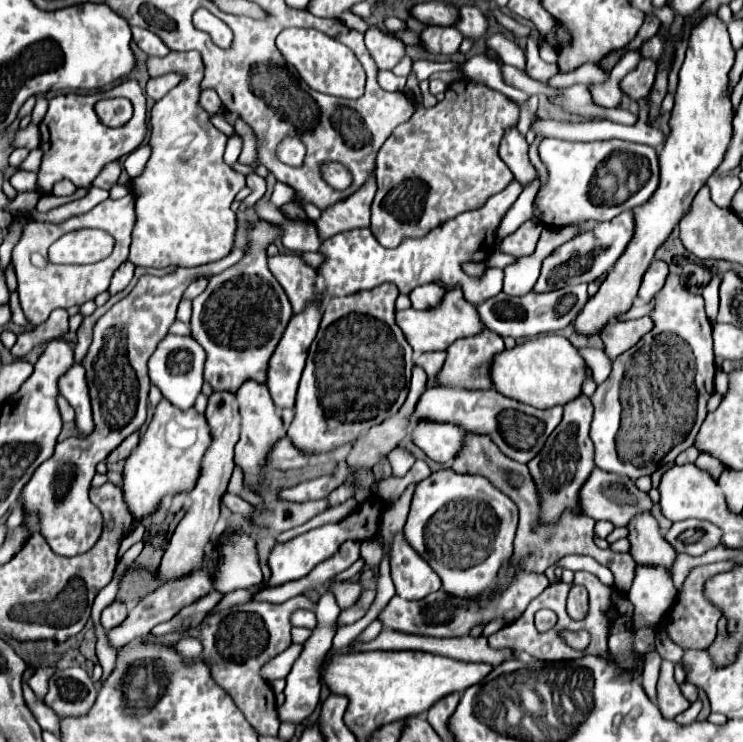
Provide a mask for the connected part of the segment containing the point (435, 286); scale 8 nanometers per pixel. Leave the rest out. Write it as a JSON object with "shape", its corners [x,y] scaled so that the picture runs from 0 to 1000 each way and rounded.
{"shape":[[[572,381],[567,387],[559,387],[553,392],[553,406],[556,406],[556,416],[580,416],[580,414],[591,414],[591,408],[596,406],[596,398],[602,395],[602,389],[591,381]]]}

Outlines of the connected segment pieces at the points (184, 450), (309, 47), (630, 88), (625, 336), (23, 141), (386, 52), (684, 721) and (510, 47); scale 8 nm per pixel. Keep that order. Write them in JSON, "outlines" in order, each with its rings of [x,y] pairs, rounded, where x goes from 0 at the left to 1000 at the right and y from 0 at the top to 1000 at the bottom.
{"outlines":[[[[217,538],[206,567],[201,570],[195,586],[190,589],[184,605],[171,616],[168,632],[166,632],[166,670],[168,670],[168,678],[174,681],[176,694],[179,694],[176,713],[192,697],[201,697],[219,670],[230,670],[236,664],[254,662],[260,656],[262,640],[268,640],[268,619],[273,616],[276,605],[279,605],[279,567],[276,567],[276,562],[265,559],[262,551],[236,554],[236,549],[230,549],[230,543],[225,543],[225,538]]],[[[384,39],[373,50],[373,66],[378,69],[381,80],[402,96],[405,106],[419,120],[464,133],[483,133],[489,128],[491,96],[483,80],[478,80],[478,71],[470,63],[451,55],[448,50],[424,39]]],[[[863,80],[857,93],[852,98],[844,98],[841,106],[836,109],[836,123],[849,133],[873,128],[882,109],[882,98],[884,98],[884,85],[879,80],[871,80],[871,82]]],[[[873,425],[860,427],[860,430],[830,433],[828,438],[814,441],[814,446],[809,446],[809,457],[814,462],[814,476],[822,484],[828,484],[838,473],[849,470],[876,443],[879,443],[879,430]]],[[[42,166],[36,174],[28,174],[20,179],[15,195],[17,198],[36,198],[36,201],[50,198],[52,195],[52,174]]],[[[499,31],[491,44],[491,61],[515,96],[526,96],[545,77],[545,61],[532,50],[521,50],[505,31]]],[[[938,942],[923,958],[908,966],[908,972],[915,977],[927,977],[937,972],[939,962],[945,956],[945,946]]],[[[677,44],[658,47],[655,50],[655,63],[666,66],[680,88],[690,88],[690,90],[707,93],[707,71],[704,71],[704,66],[693,55],[682,53]]]]}

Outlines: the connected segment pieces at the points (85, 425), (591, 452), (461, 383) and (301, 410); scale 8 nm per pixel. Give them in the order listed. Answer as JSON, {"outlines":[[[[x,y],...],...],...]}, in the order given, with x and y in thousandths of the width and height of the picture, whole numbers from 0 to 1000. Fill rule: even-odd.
{"outlines":[[[[98,492],[85,511],[79,511],[79,527],[93,540],[93,546],[101,551],[104,562],[104,578],[117,586],[125,581],[125,565],[122,565],[122,543],[120,543],[120,522],[114,511],[114,497],[109,492]]],[[[779,532],[779,538],[771,538],[760,546],[758,567],[750,573],[750,578],[736,592],[728,611],[723,611],[712,624],[712,637],[723,654],[725,673],[725,705],[728,708],[747,708],[760,689],[771,689],[774,694],[782,694],[779,681],[779,662],[785,651],[793,646],[801,627],[801,602],[793,589],[793,573],[798,565],[798,543],[793,535]]],[[[650,443],[647,451],[639,454],[626,454],[626,457],[615,457],[610,465],[604,465],[602,470],[602,484],[591,500],[591,505],[585,505],[585,513],[591,522],[618,522],[618,524],[661,524],[664,513],[661,513],[661,492],[666,478],[672,478],[677,473],[677,457],[672,451],[666,451],[658,443]]],[[[515,381],[497,392],[445,400],[432,408],[432,441],[416,470],[400,527],[397,565],[386,581],[400,602],[421,611],[440,611],[475,597],[499,575],[529,562],[545,543],[556,470],[532,435],[534,398],[537,392],[529,381]],[[472,465],[483,478],[470,478],[467,468]]]]}

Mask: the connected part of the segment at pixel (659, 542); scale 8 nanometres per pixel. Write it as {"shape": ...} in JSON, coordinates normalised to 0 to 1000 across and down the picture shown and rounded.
{"shape":[[[860,694],[855,705],[847,705],[847,729],[849,729],[849,748],[860,761],[876,761],[876,764],[892,764],[903,772],[903,764],[908,759],[908,740],[892,726],[887,718],[884,702],[871,694]]]}

